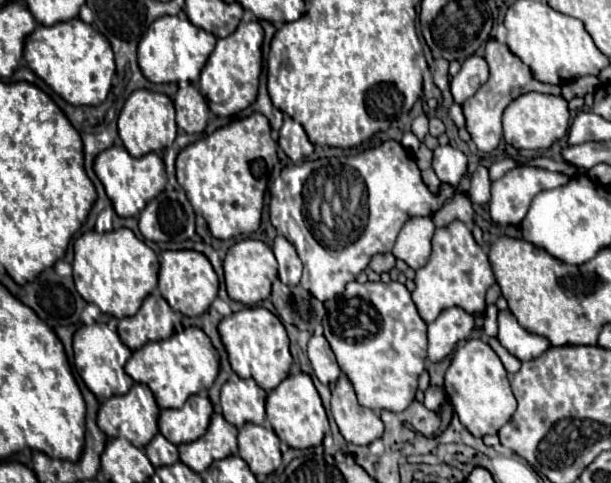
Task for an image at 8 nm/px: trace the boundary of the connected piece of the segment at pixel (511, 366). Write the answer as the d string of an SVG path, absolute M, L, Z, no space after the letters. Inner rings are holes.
M488 337L486 339L488 341L488 345L496 351L496 355L500 357L500 361L504 363L504 367L506 367L506 371L510 373L510 375L514 375L518 369L520 369L520 361L514 357L514 355L510 355L510 353L506 353L506 349L498 343L498 339L496 337Z

